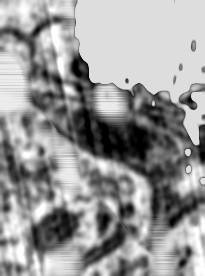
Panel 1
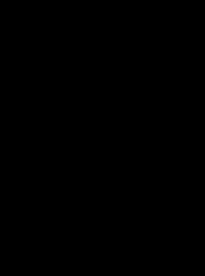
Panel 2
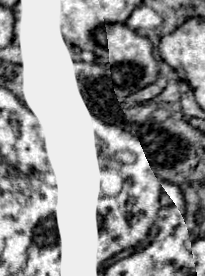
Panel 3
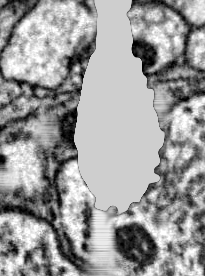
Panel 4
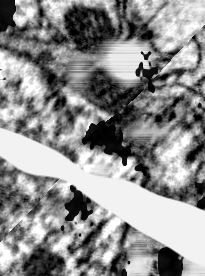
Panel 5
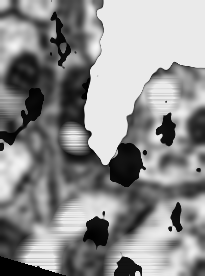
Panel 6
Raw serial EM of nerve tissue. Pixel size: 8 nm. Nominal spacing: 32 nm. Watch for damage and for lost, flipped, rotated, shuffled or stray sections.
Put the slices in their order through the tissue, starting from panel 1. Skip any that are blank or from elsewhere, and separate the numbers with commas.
1, 3, 6, 4, 5

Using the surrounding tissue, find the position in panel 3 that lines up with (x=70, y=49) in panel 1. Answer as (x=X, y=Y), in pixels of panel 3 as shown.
(x=92, y=15)

